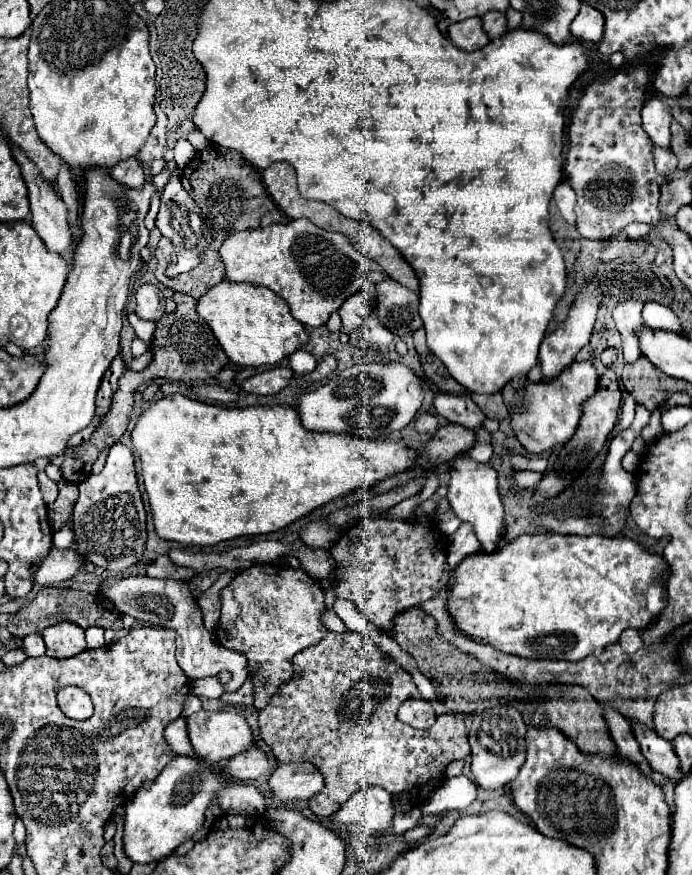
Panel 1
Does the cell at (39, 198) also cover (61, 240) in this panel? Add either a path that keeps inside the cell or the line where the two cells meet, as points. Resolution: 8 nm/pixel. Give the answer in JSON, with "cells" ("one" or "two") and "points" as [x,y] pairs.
{"cells":"one","points":[[62,227]]}

